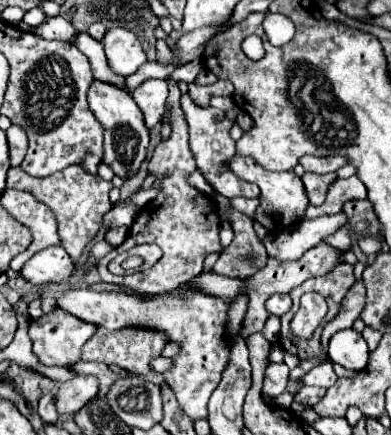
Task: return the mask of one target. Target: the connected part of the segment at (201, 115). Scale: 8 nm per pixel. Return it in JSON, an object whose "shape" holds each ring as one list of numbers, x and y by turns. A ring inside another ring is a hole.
{"shape":[[181,94,181,108,185,112,185,118,187,118,187,124,189,124,189,144,191,144,191,150,193,150,193,156,197,160,197,168,205,174,207,182,211,182,211,186,227,196,227,198,235,198,235,196,245,196,245,198,259,198,259,190,257,186,237,178,235,174,229,174,225,168,225,163,229,161,236,154,235,141,231,138,229,131,233,122,225,116,223,110,217,110,217,108,201,108,197,106,189,94]]}

